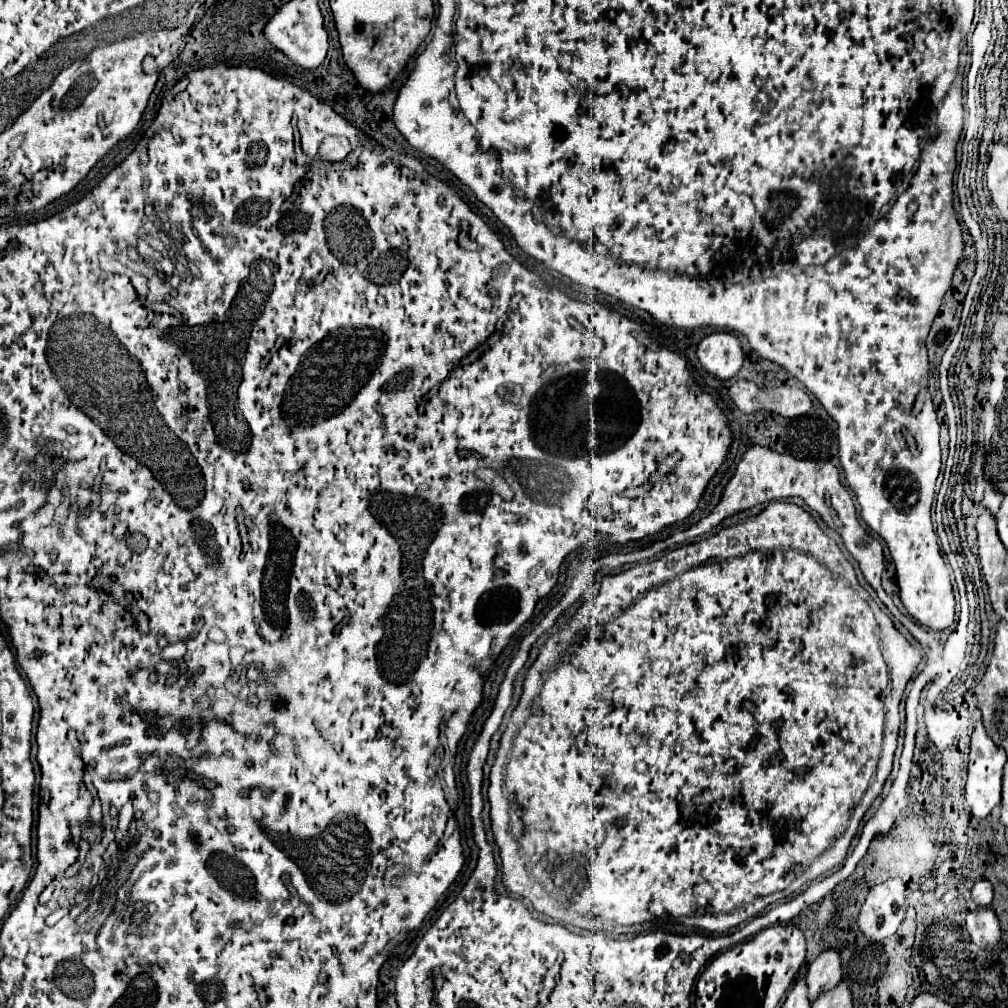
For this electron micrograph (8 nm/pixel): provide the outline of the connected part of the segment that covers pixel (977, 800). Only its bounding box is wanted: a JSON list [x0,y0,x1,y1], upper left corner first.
[966,721,1006,819]

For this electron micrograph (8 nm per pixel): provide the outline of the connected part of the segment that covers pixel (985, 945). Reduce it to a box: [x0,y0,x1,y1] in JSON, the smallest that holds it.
[966,907,1000,951]

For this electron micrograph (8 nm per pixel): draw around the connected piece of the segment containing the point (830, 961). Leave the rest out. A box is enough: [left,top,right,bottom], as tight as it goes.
[806,949,842,999]

